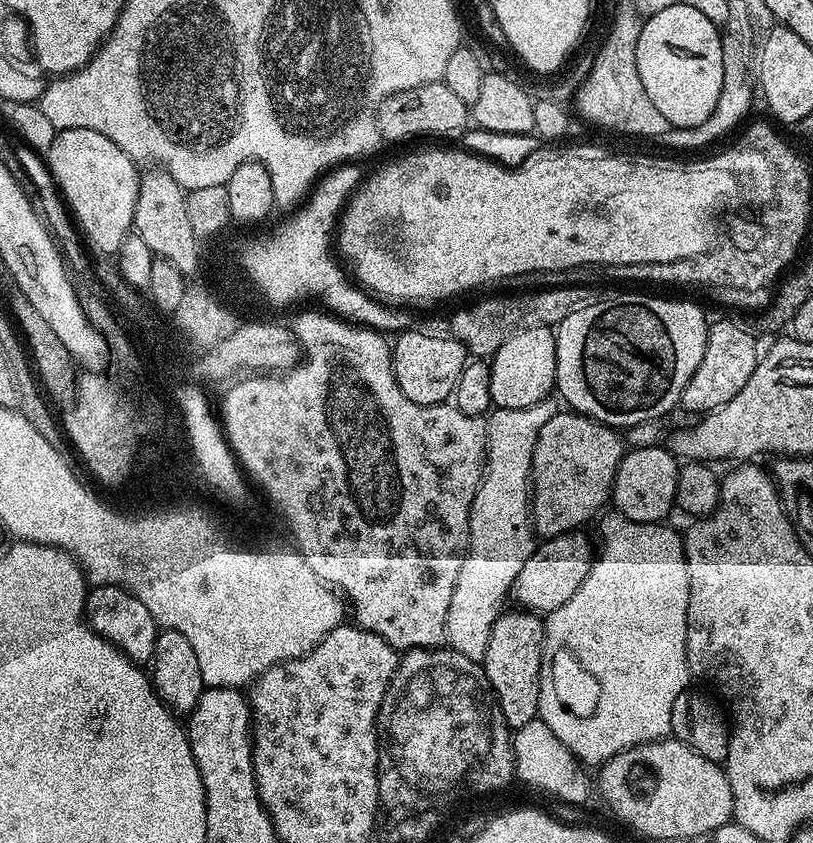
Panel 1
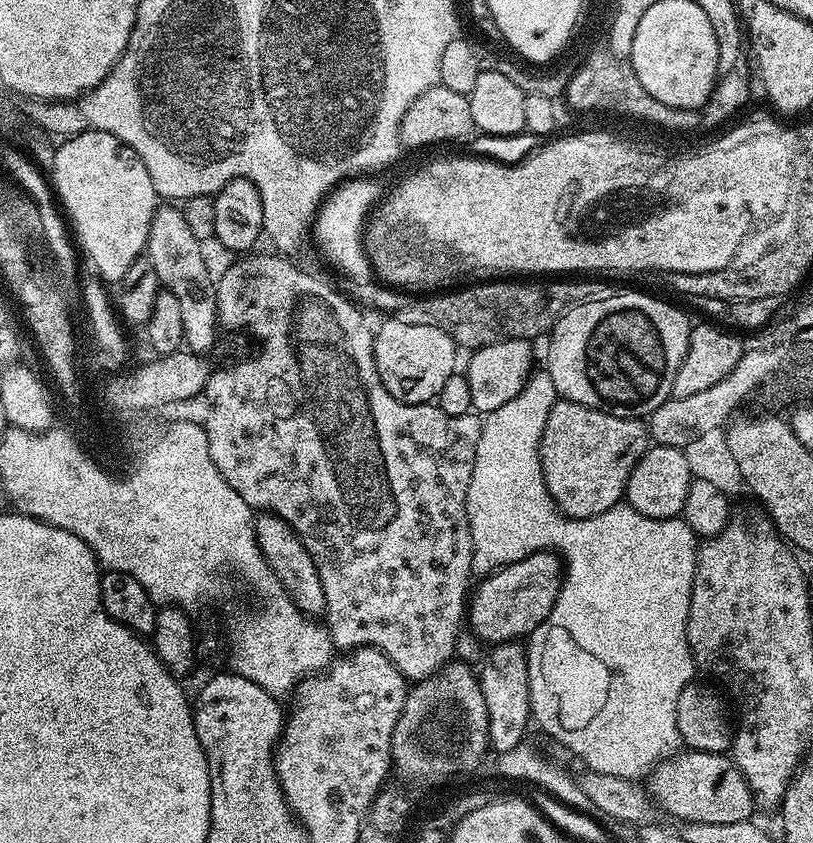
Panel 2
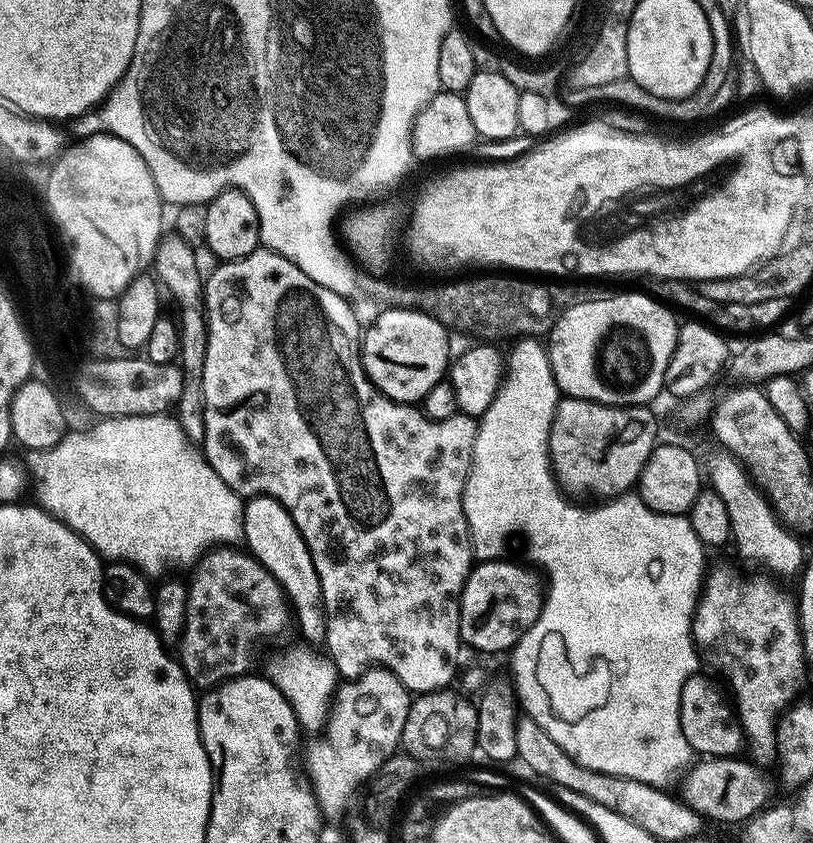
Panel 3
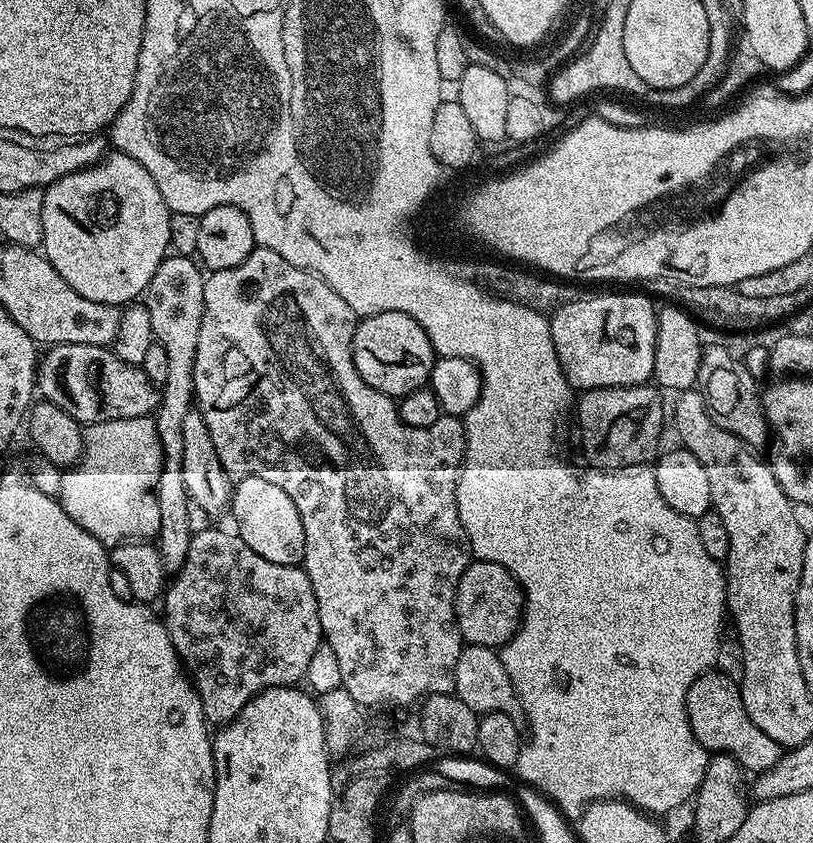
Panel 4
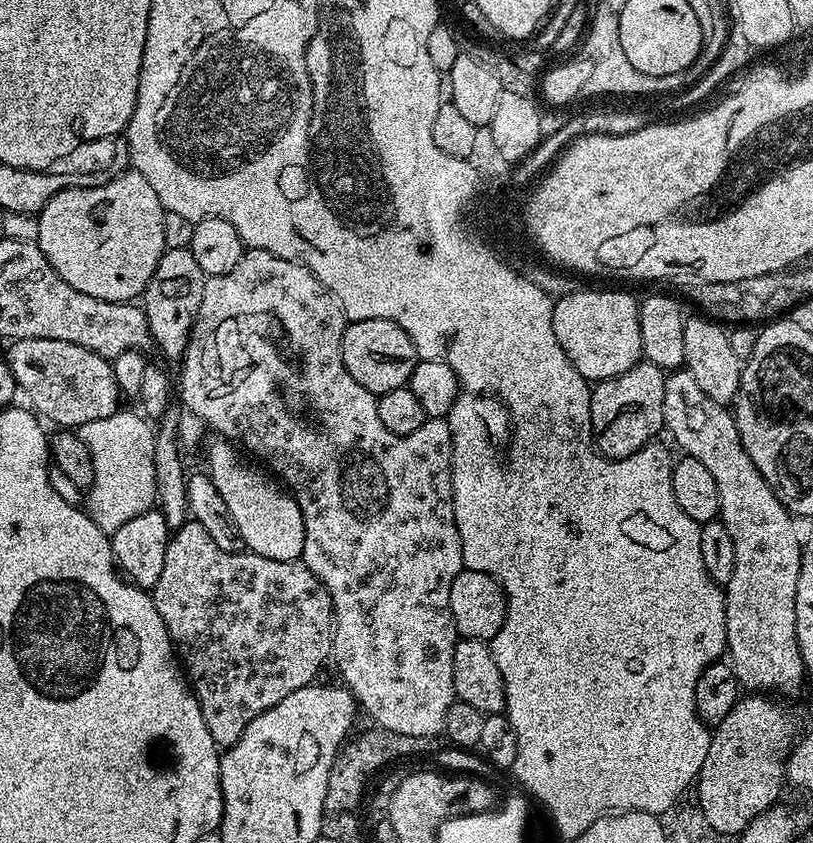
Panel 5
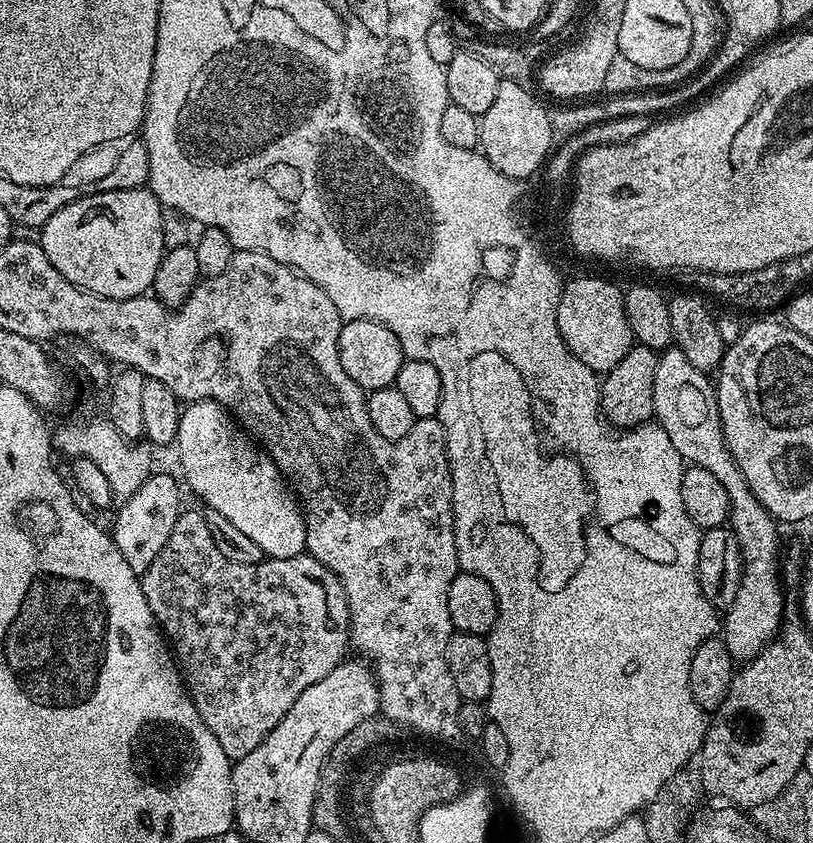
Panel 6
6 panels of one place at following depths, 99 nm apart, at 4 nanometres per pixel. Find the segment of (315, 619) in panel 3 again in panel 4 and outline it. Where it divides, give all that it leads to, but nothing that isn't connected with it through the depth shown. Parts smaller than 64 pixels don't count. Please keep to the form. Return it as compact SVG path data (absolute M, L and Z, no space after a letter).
M247 476L236 480L232 490L231 519L236 519L235 531L254 550L275 564L299 565L304 558L304 535L302 518L298 518L298 506L290 502L290 494L282 491L282 486L266 482L266 478Z

